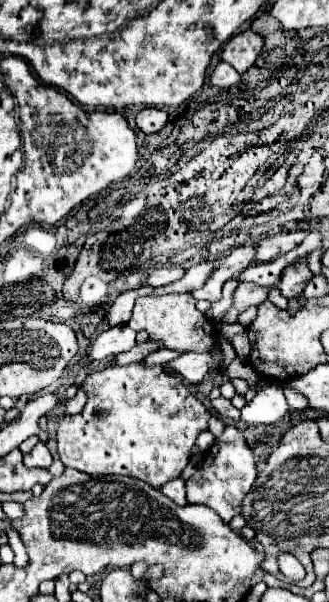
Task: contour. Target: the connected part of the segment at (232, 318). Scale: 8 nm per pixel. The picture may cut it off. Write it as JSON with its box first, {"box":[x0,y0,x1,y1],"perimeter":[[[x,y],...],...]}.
{"box":[222,283,266,323],"perimeter":[[[238,283],[234,295],[232,295],[232,307],[224,313],[222,323],[236,323],[238,315],[246,311],[250,305],[260,305],[266,301],[266,289],[258,287],[254,283]]]}

